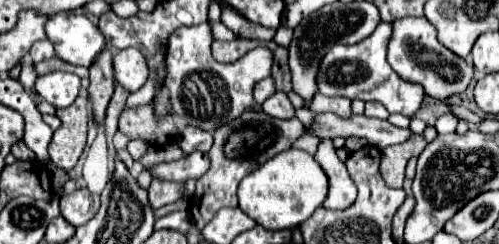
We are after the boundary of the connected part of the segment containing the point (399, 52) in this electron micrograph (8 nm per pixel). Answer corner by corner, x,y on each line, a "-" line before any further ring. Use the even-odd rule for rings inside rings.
404,17
394,21
394,33
388,45
388,63
404,81
422,85
424,95
436,101
446,101
452,95
464,93
474,79
472,63
446,49
436,39
436,29
424,17

